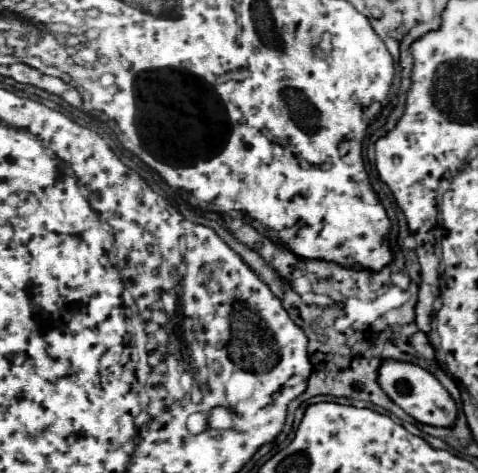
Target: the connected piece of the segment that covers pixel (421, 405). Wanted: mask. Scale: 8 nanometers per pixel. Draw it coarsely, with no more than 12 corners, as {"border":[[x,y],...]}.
{"border":[[383,361],[379,385],[419,423],[453,427],[457,403],[429,371]]}

